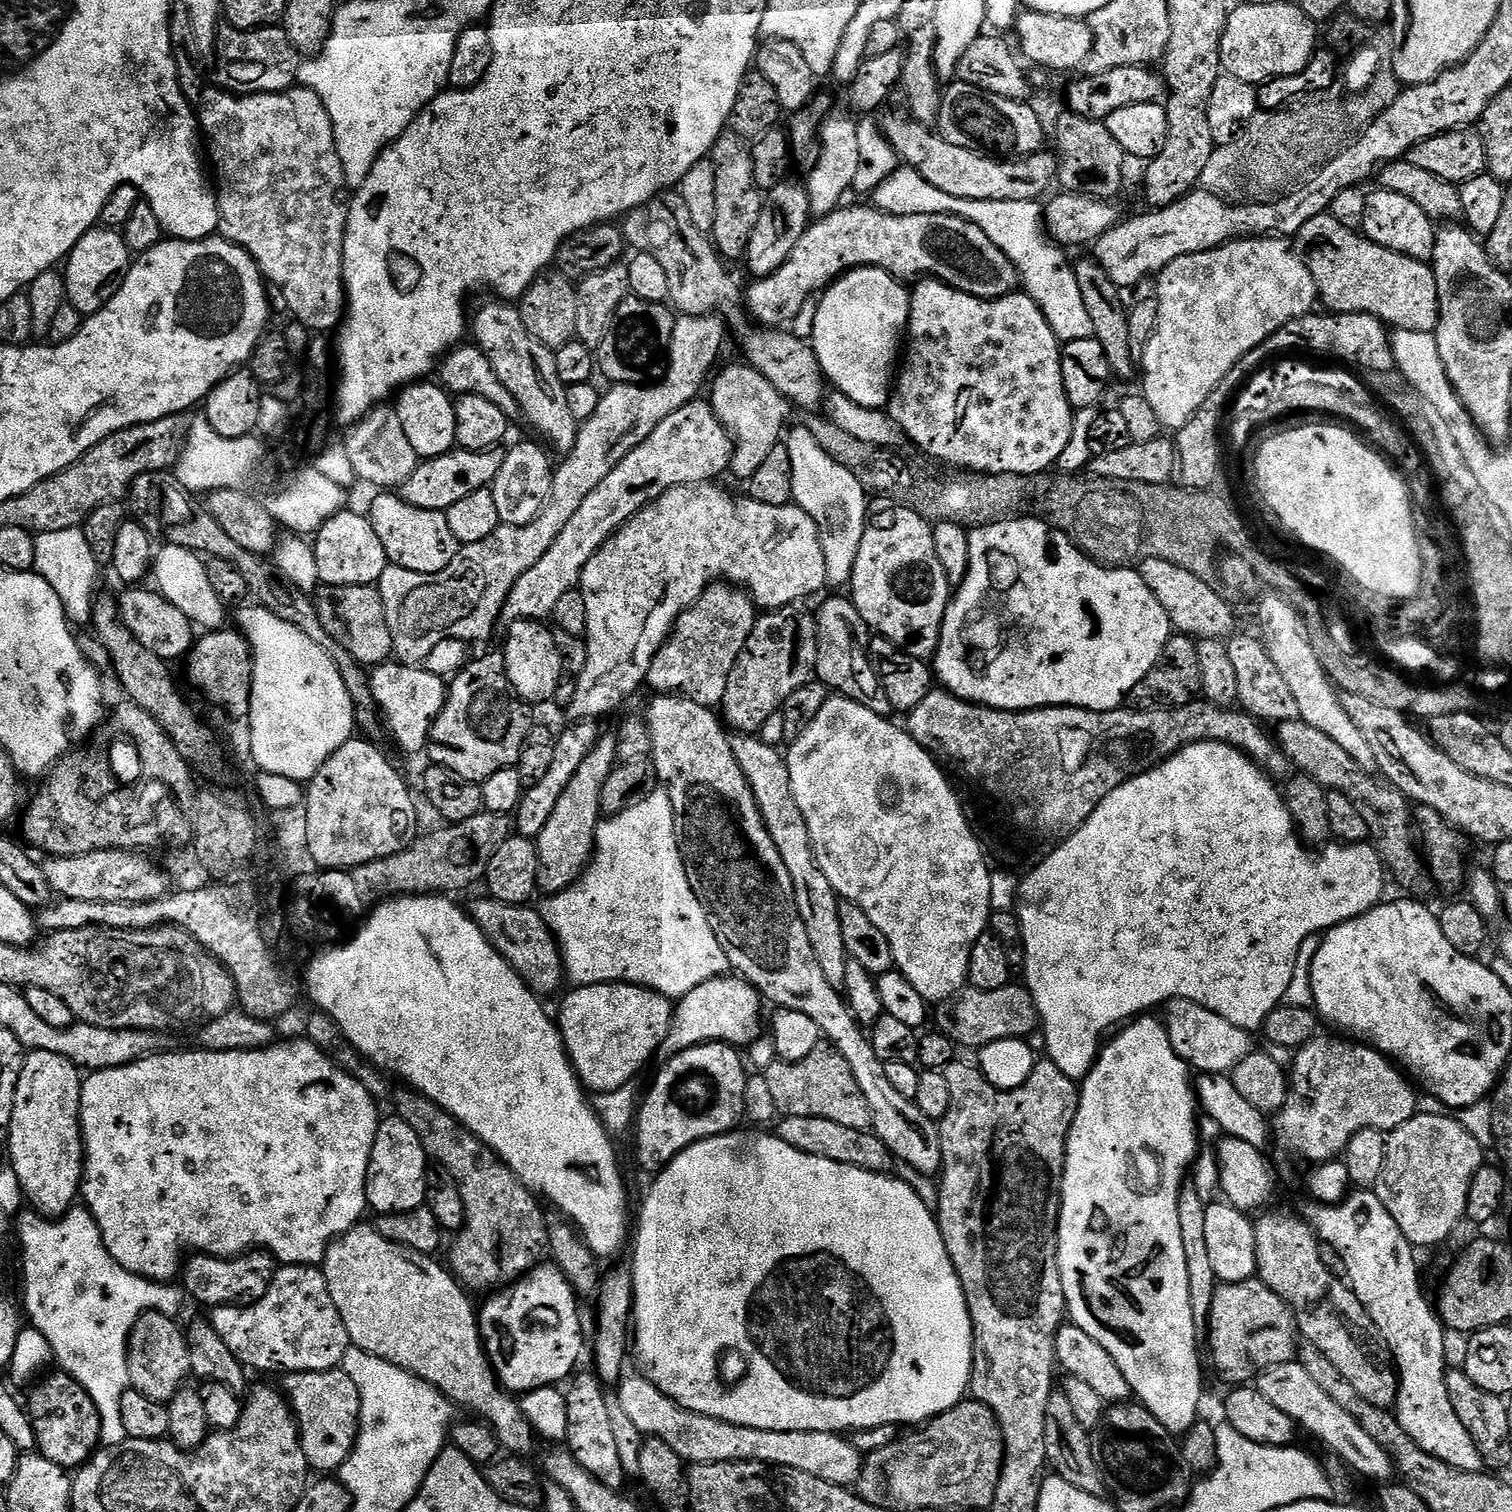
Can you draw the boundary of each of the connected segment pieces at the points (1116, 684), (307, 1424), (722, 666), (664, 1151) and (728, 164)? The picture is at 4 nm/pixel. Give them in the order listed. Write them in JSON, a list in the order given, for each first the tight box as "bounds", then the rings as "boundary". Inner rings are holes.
[{"bounds":[934,516,1174,712],"boundary":[[[1022,516],[1019,520],[999,520],[993,524],[982,524],[973,527],[969,531],[970,538],[970,566],[968,573],[963,582],[955,589],[954,595],[948,601],[948,609],[944,615],[942,622],[942,630],[940,631],[940,645],[936,648],[934,657],[934,676],[937,681],[940,680],[947,691],[953,692],[958,698],[969,700],[971,704],[982,704],[986,708],[997,708],[998,710],[1006,710],[1007,712],[1027,712],[1029,708],[1059,708],[1067,706],[1069,708],[1089,708],[1091,712],[1115,712],[1121,707],[1123,700],[1127,701],[1131,697],[1134,686],[1138,686],[1138,682],[1142,682],[1142,678],[1146,678],[1146,674],[1150,674],[1150,670],[1160,663],[1164,648],[1168,645],[1168,640],[1174,635],[1174,629],[1170,618],[1166,614],[1166,610],[1162,610],[1162,602],[1158,602],[1158,598],[1154,598],[1154,594],[1150,590],[1150,586],[1146,586],[1146,582],[1141,578],[1139,571],[1132,568],[1109,568],[1103,564],[1097,564],[1091,556],[1084,555],[1077,548],[1076,543],[1064,532],[1059,532],[1057,528],[1051,528],[1045,520],[1037,520],[1035,516]]]},{"bounds":[282,1368,362,1474],"boundary":[[[331,1368],[325,1372],[289,1372],[283,1380],[282,1391],[300,1426],[309,1469],[317,1468],[320,1474],[339,1473],[351,1461],[362,1431],[360,1395],[354,1378],[340,1368]]]},{"bounds":[646,582,758,709],"boundary":[[[713,582],[698,598],[694,606],[690,606],[678,618],[672,635],[658,650],[654,662],[650,666],[650,674],[646,681],[647,687],[656,694],[675,694],[688,700],[698,702],[704,708],[715,709],[723,705],[726,694],[726,682],[730,682],[730,670],[734,670],[734,662],[738,654],[746,646],[746,638],[754,630],[758,619],[758,609],[752,597],[743,587],[727,582]]]},{"bounds":[634,1042,746,1169],"boundary":[[[709,1042],[707,1044],[698,1044],[694,1048],[687,1048],[684,1052],[675,1053],[671,1057],[672,1060],[656,1078],[656,1082],[653,1084],[652,1089],[648,1092],[648,1097],[644,1102],[639,1105],[638,1119],[634,1124],[634,1133],[636,1132],[636,1144],[640,1147],[640,1160],[648,1168],[659,1169],[661,1166],[667,1165],[671,1162],[678,1153],[684,1151],[685,1148],[689,1148],[691,1144],[697,1144],[700,1140],[709,1140],[711,1136],[722,1136],[733,1131],[732,1128],[739,1120],[742,1120],[744,1116],[744,1081],[746,1079],[746,1071],[744,1072],[744,1064],[740,1061],[740,1056],[735,1047],[723,1042]]]},{"bounds":[710,130,765,262],"boundary":[[[725,130],[716,139],[716,144],[712,147],[710,153],[712,165],[716,168],[714,170],[714,183],[716,184],[716,213],[718,213],[714,218],[710,239],[716,251],[728,262],[731,262],[731,260],[743,261],[745,259],[748,243],[750,242],[750,234],[754,234],[754,226],[758,226],[758,214],[762,214],[764,209],[765,197],[762,195],[762,191],[754,178],[752,147],[753,145],[741,138],[738,133]]]}]

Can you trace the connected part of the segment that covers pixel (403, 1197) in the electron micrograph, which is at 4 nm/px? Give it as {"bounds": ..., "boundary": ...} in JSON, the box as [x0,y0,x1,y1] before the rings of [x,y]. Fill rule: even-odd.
{"bounds":[368,1118,430,1214],"boundary":[[[399,1118],[381,1119],[372,1161],[368,1167],[369,1209],[373,1213],[376,1211],[376,1214],[391,1214],[425,1207],[430,1196],[428,1164],[430,1165],[429,1154],[410,1125]]]}

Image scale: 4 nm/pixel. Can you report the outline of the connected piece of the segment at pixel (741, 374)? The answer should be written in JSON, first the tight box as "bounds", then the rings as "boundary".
{"bounds":[710,362,790,482],"boundary":[[[747,362],[736,364],[718,376],[710,384],[710,403],[714,414],[724,424],[724,429],[734,441],[731,475],[736,475],[740,482],[746,482],[754,474],[754,470],[762,466],[770,450],[774,450],[774,446],[781,443],[786,432],[784,423],[788,420],[790,405],[784,395]]]}

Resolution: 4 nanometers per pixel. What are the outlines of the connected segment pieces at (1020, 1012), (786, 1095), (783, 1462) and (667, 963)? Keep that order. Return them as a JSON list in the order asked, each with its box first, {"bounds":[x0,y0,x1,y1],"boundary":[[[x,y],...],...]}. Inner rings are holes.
[{"bounds":[950,983,1038,1050],"boundary":[[[1009,983],[1006,988],[982,992],[979,990],[964,990],[959,993],[960,1005],[952,1016],[950,1035],[957,1045],[969,1044],[973,1050],[979,1050],[984,1045],[995,1040],[1009,1038],[1024,1038],[1032,1027],[1037,1027],[1038,1013],[1036,1004],[1032,1001],[1032,993],[1027,987]]]},{"bounds":[766,1046,872,1130],"boundary":[[[821,1046],[805,1060],[773,1063],[766,1075],[777,1109],[784,1116],[817,1116],[861,1130],[872,1123],[872,1111],[860,1092],[852,1067],[844,1056],[831,1047]]]},{"bounds":[618,1374,865,1486],"boundary":[[[643,1374],[625,1375],[619,1381],[618,1393],[623,1409],[634,1425],[638,1426],[638,1430],[645,1437],[657,1436],[664,1440],[689,1465],[710,1462],[771,1464],[774,1468],[803,1470],[806,1474],[814,1474],[814,1478],[822,1478],[822,1482],[845,1486],[855,1485],[864,1469],[865,1457],[852,1444],[851,1439],[835,1432],[758,1430],[691,1412],[672,1400],[658,1386],[654,1386]]]},{"bounds":[542,791,730,998],"boundary":[[[667,791],[651,792],[642,802],[631,804],[626,810],[601,819],[600,824],[596,827],[596,850],[592,853],[592,859],[588,861],[583,876],[569,888],[563,888],[560,892],[549,895],[547,899],[544,908],[542,907],[542,915],[545,922],[548,923],[548,929],[555,936],[556,943],[560,945],[560,956],[564,959],[564,970],[567,979],[573,985],[638,984],[642,988],[650,988],[654,992],[660,992],[663,996],[679,998],[690,994],[690,990],[702,986],[702,982],[710,982],[729,971],[730,965],[726,954],[708,921],[708,910],[694,894],[688,881],[686,866],[684,865],[684,853],[680,850],[680,838],[676,834],[676,815]]]}]

